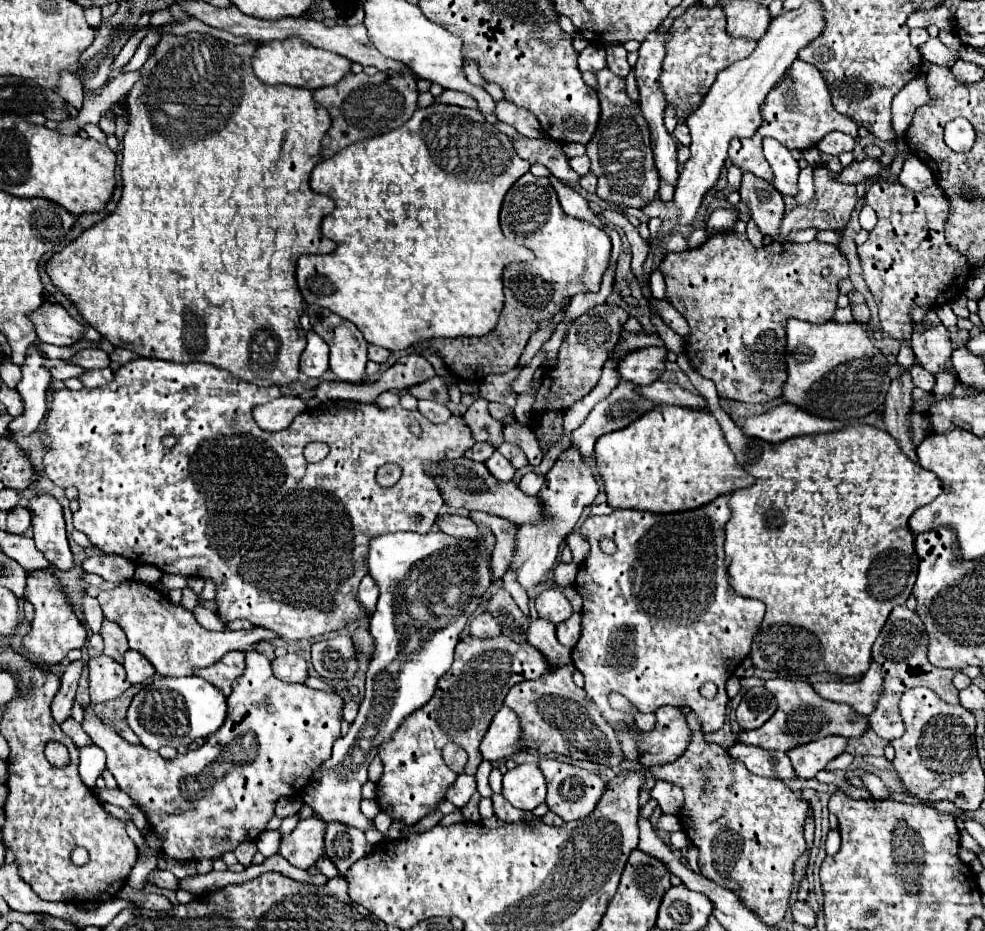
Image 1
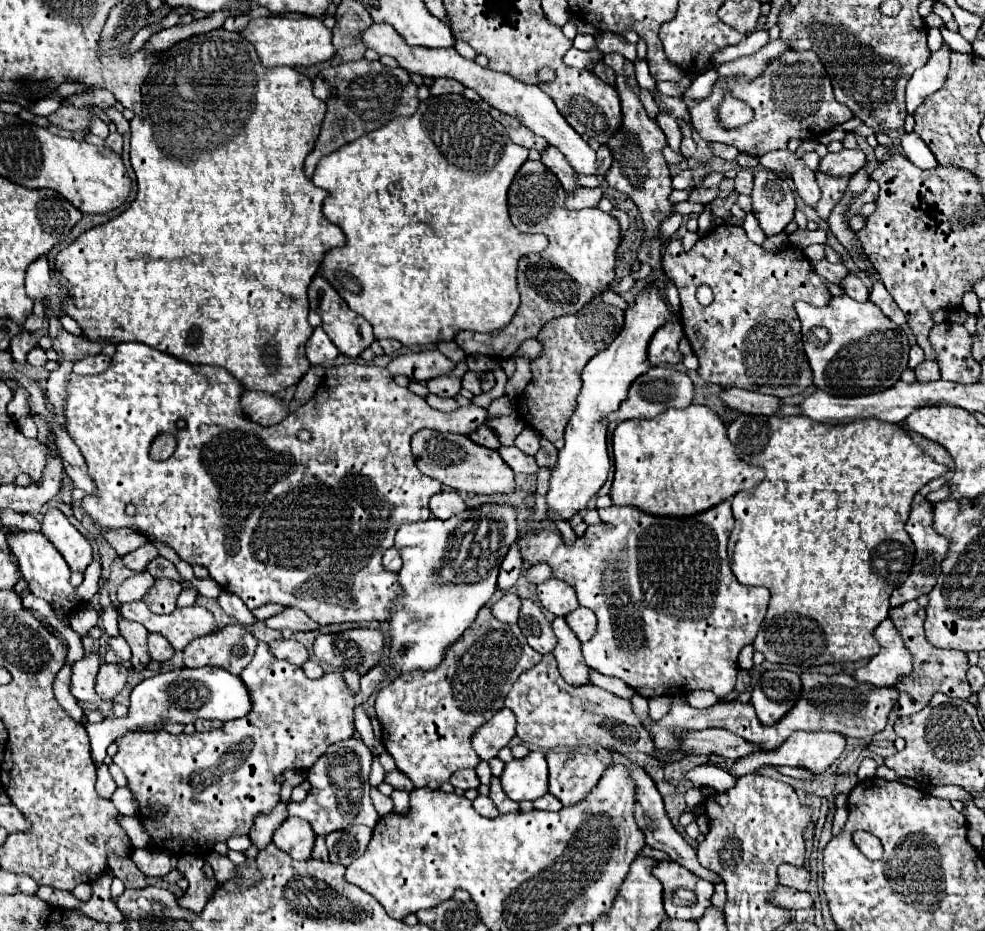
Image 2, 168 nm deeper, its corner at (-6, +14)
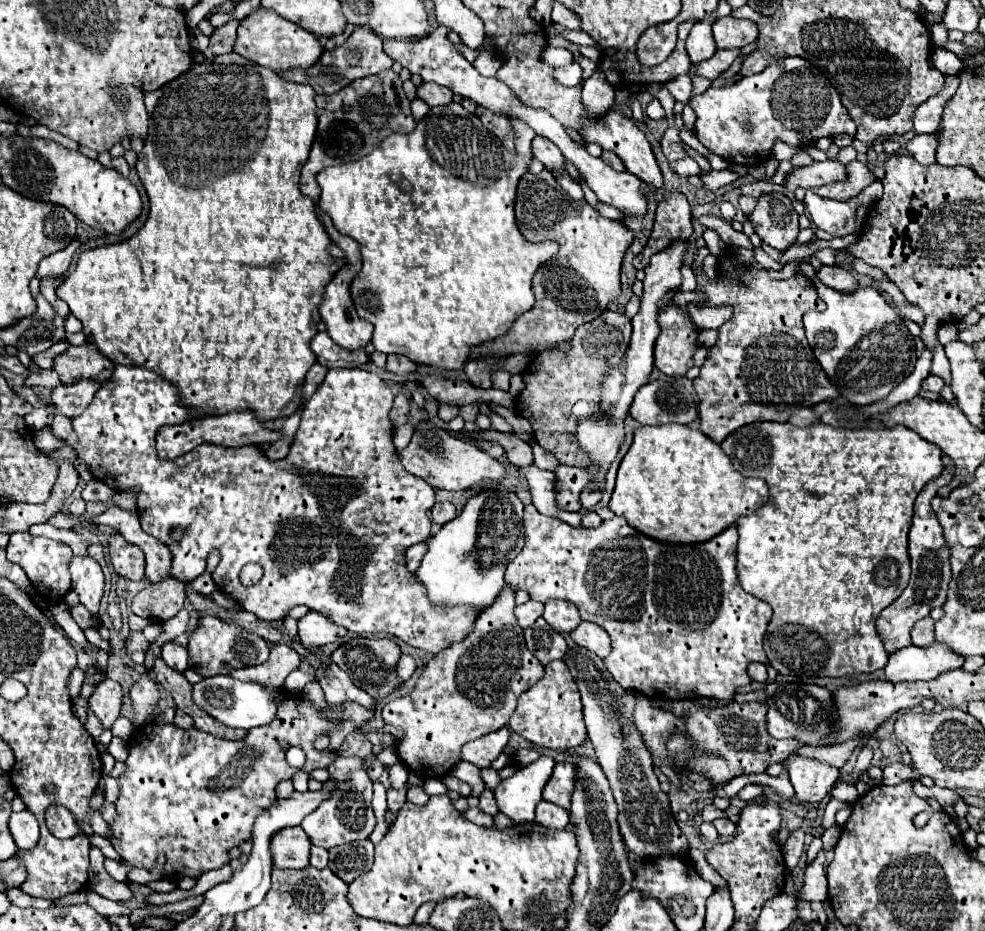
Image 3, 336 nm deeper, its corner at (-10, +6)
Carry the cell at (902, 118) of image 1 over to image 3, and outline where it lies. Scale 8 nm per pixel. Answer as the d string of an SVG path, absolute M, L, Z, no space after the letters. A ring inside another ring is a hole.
M934 24L934 26L930 28L930 32L932 32L932 42L934 42L934 46L936 46L936 48L944 48L944 44L948 42L948 30L946 30L942 24Z

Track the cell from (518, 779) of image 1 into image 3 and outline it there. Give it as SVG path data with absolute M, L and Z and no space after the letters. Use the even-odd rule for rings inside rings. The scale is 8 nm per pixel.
M540 756L536 762L518 768L510 778L502 780L494 790L500 812L510 816L516 824L532 822L554 764L550 756Z

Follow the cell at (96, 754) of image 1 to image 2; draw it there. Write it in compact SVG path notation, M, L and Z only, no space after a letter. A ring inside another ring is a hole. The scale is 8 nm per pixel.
M176 668L170 672L156 674L142 680L130 696L128 714L122 718L106 718L100 724L86 724L90 736L90 752L96 764L102 764L106 758L106 748L116 742L126 732L134 730L162 730L162 722L196 722L198 718L216 718L222 722L242 718L252 708L252 698L240 676L234 676L222 668Z

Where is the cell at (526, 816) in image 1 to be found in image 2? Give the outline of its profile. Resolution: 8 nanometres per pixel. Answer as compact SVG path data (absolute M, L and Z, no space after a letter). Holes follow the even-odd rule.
M492 778L490 782L490 800L494 802L494 806L498 808L500 814L508 814L508 812L518 812L518 804L514 804L514 800L510 800L504 792L502 792L502 786L500 786L500 780L498 778Z

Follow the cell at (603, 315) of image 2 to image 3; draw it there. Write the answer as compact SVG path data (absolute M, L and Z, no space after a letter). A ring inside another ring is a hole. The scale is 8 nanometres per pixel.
M606 310L602 312L596 320L592 322L586 322L582 326L576 328L576 334L574 338L570 340L570 348L566 352L562 350L546 350L546 352L540 352L532 364L528 366L528 370L524 372L524 382L526 382L526 388L522 390L522 394L518 396L518 414L522 418L526 418L530 424L532 424L532 430L534 430L534 438L536 442L552 452L560 464L566 464L566 466L580 466L580 468L586 468L588 466L588 456L580 450L580 446L576 444L576 424L584 418L590 418L598 412L598 400L600 400L600 394L598 394L598 384L602 382L602 376L606 370L610 370L612 366L616 366L620 362L620 358L624 356L626 348L628 348L628 342L630 342L630 334L632 334L632 324L630 320L624 316L624 314L618 314L618 312L612 312L612 310Z

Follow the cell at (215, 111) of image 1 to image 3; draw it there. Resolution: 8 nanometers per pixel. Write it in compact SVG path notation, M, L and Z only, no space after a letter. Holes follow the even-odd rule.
M230 52L214 56L212 62L194 62L190 66L190 72L184 72L182 76L174 78L170 84L164 84L154 92L146 92L144 104L150 114L150 128L144 140L144 148L136 160L136 172L148 192L150 214L144 226L132 238L82 252L76 262L76 270L70 272L68 278L58 286L56 296L70 306L70 312L82 322L82 332L86 334L88 342L94 344L106 358L110 358L114 364L118 362L154 368L180 388L182 404L200 408L204 414L226 414L252 408L262 422L278 416L290 416L300 404L304 378L310 366L316 362L316 356L310 350L310 340L318 332L314 328L316 322L320 322L318 304L324 284L328 284L328 280L336 272L336 268L332 268L334 258L328 252L330 236L326 234L324 224L318 218L316 204L298 188L300 170L308 160L318 126L314 90L308 84L288 82L278 72L258 66L236 52Z

